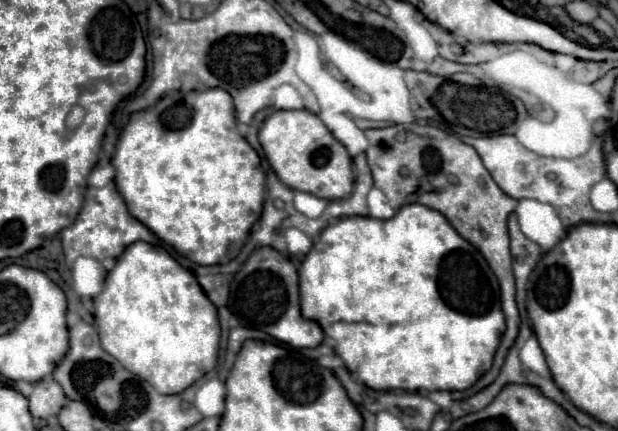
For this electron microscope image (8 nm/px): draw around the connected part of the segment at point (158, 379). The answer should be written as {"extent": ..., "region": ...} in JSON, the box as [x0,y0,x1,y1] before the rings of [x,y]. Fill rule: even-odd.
{"extent":[94,242,220,394],"region":[[[148,242],[128,246],[108,272],[102,294],[94,298],[94,326],[98,328],[102,348],[126,370],[152,384],[160,394],[180,394],[216,366],[220,324],[214,304],[208,300],[194,274],[182,268],[164,248]]]}

